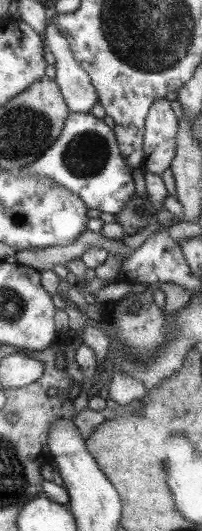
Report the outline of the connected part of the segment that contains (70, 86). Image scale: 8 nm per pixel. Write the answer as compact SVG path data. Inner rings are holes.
M52 20L49 26L46 27L46 40L44 42L47 51L51 52L55 57L57 70L56 81L59 88L62 89L62 95L66 99L67 107L70 108L71 113L90 113L91 109L97 102L99 97L97 96L97 89L91 84L91 77L89 77L75 61L73 54L70 50L70 44L66 42L63 36L57 31L57 28L52 24Z

